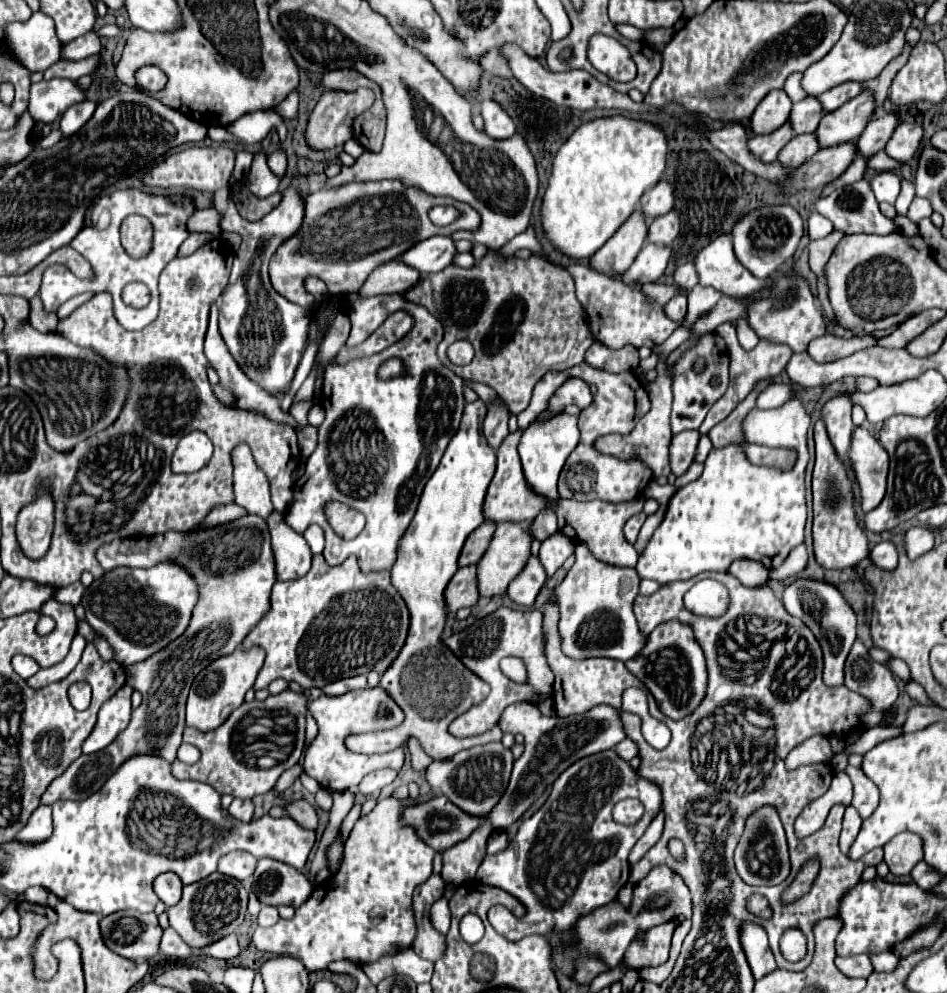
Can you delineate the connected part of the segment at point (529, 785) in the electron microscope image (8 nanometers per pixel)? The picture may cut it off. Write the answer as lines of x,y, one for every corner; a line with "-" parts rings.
518,702
518,704
510,704
504,710
498,726
502,728
502,732
522,734
526,742
524,742
524,754
514,762
510,784
502,800
496,804
496,808
490,814
490,822
494,828
512,826
544,792
544,788
552,784
576,760
602,750
610,750
616,744
620,744
622,738
628,738
626,730
622,728
620,710
606,704
594,706
584,714
558,718
558,716
542,716
536,706

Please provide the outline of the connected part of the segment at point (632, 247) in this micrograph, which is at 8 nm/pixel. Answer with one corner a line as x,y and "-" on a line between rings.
636,210
634,214
630,214
626,224
622,224
622,228
618,228
618,232
590,258
590,268
602,274
624,274
646,244
646,232
648,224
646,220
642,220
642,212

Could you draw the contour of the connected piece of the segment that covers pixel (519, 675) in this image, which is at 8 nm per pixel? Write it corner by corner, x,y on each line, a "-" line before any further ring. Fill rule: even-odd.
504,658
500,662
500,668
514,682
526,682
526,668
524,668
524,664
522,664
520,658

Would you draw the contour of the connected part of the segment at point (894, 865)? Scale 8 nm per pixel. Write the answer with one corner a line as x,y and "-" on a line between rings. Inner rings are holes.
902,832
894,836
884,846
884,862
892,874
910,874
910,870
924,858
922,840
912,832

